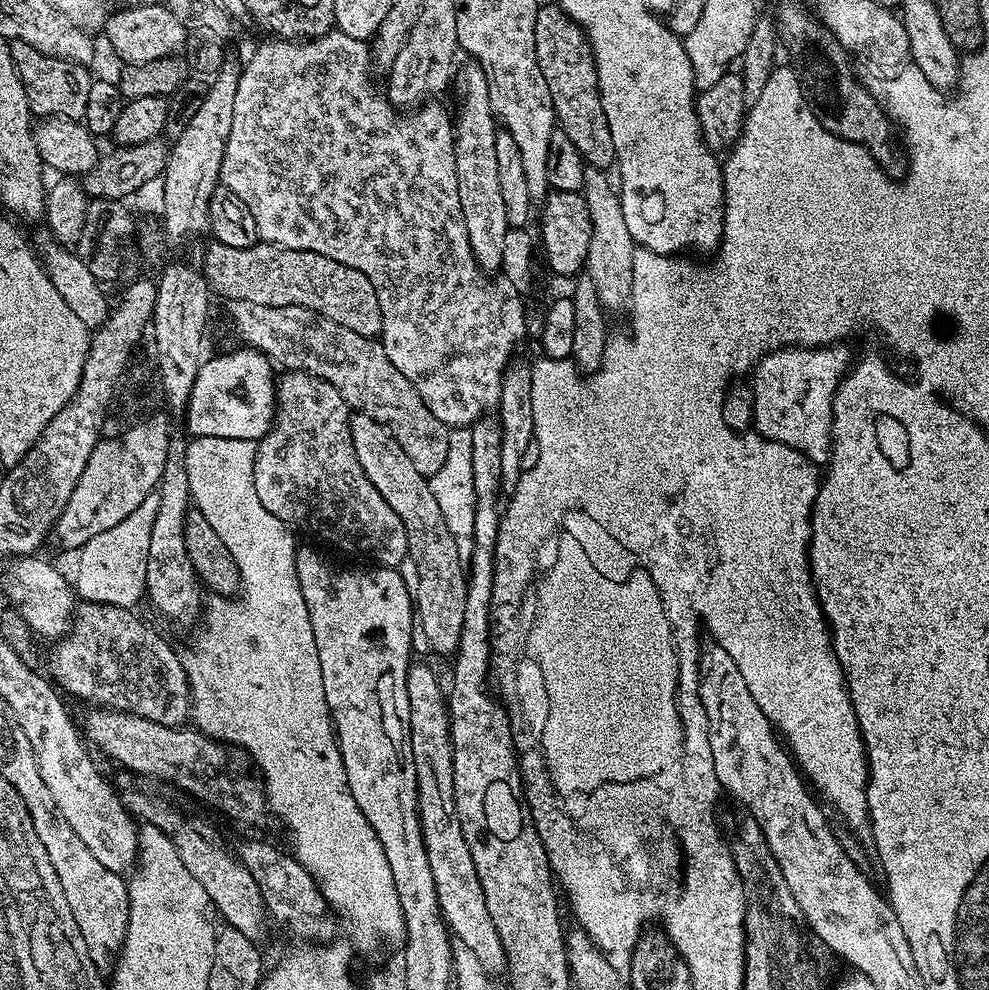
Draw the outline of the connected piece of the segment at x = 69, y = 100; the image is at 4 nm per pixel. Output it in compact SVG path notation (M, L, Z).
M21 40L11 41L8 45L14 66L18 70L18 78L26 90L28 108L33 117L64 116L68 120L83 121L86 114L86 102L90 95L93 74L87 67L63 60L57 56L47 56L34 46Z

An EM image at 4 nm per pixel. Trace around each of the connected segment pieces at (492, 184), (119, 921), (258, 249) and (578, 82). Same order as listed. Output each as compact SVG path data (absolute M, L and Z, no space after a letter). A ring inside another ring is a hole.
M475 62L467 63L461 68L459 65L454 76L454 88L456 86L456 92L460 95L460 113L454 116L454 166L458 174L458 202L462 202L462 218L466 222L466 234L470 238L470 250L476 265L485 274L496 274L501 271L502 249L510 227L498 183L498 153L494 151L498 121L492 113L483 70Z
M50 793L22 794L20 797L22 802L26 802L26 810L30 810L34 834L38 834L42 846L46 846L46 854L54 866L54 874L58 874L58 882L62 882L62 894L66 894L70 914L74 914L74 922L78 922L78 930L82 930L82 939L86 941L90 958L97 968L107 969L124 944L128 925L130 898L125 877L114 870L106 870L106 866L102 866L102 862L94 858L94 854L86 847L86 842L82 842L82 838L78 838L78 834L70 830L70 822L62 818Z
M215 242L209 243L209 248L204 252L204 266L202 265L202 273L208 282L208 286L218 297L224 296L225 301L241 300L242 302L258 302L263 306L306 306L306 310L314 310L318 314L322 314L326 318L330 318L334 322L338 322L338 326L347 326L350 330L355 330L357 334L379 337L382 330L382 306L378 306L378 294L374 290L374 286L370 282L370 278L366 278L366 274L362 274L362 270L354 270L354 266L346 266L342 262L334 262L334 258L326 258L326 254L318 254L310 250L290 250L283 248L277 244L265 244L257 242L254 246L246 246L239 248L238 246L226 246Z
M541 3L537 7L534 18L534 54L538 62L538 70L542 70L542 78L546 78L546 86L550 86L550 98L556 111L558 127L564 131L566 138L570 138L570 142L574 142L574 150L578 150L578 154L584 159L587 167L601 170L611 169L616 162L614 138L610 138L610 126L602 110L592 47L588 44L588 38L579 26L560 9L559 3Z

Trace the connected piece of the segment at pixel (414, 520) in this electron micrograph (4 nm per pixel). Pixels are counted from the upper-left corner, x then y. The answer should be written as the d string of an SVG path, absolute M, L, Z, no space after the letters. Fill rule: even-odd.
M357 411L352 417L352 441L358 462L362 462L362 470L366 470L366 476L374 482L374 490L390 502L390 510L402 518L402 526L418 524L418 528L428 528L430 524L446 524L446 518L442 518L442 510L431 492L429 477L414 470L414 462L406 458L406 450L402 450L388 429L366 413Z

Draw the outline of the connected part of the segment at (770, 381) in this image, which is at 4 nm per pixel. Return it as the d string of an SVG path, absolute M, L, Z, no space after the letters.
M833 344L831 346L825 346L823 348L794 348L791 346L785 346L778 349L776 352L767 352L766 355L757 363L757 370L755 370L755 379L750 383L752 390L752 422L755 431L760 431L765 441L771 442L773 445L780 445L782 447L793 447L799 449L802 453L806 453L806 394L828 394L828 401L830 401L830 388L835 392L838 390L838 386L843 382L842 373L842 360L840 344Z

